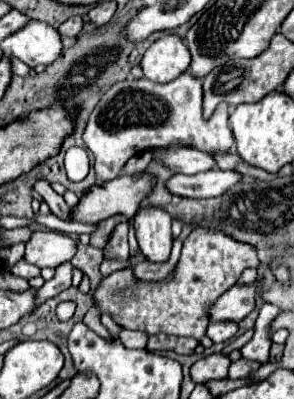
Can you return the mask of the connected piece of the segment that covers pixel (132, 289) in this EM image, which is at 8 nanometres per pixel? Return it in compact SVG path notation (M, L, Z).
M192 230L184 240L182 256L176 266L174 278L162 282L138 282L132 270L120 270L104 278L94 300L100 304L102 312L110 312L112 320L128 330L140 330L146 334L172 334L172 336L192 336L202 340L208 326L208 306L216 302L226 290L230 290L246 268L258 268L256 250L244 246L244 242L232 242L226 234L218 230Z

